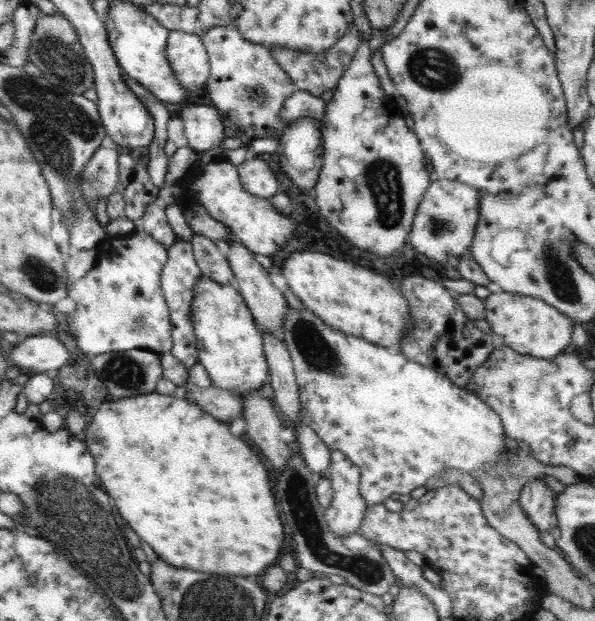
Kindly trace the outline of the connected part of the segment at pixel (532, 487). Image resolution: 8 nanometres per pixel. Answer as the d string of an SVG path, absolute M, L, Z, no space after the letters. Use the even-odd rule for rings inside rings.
M540 478L531 479L522 491L518 503L539 532L550 532L558 537L558 518L554 513L556 494Z

